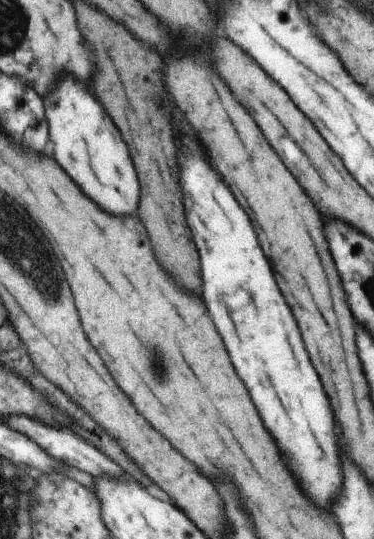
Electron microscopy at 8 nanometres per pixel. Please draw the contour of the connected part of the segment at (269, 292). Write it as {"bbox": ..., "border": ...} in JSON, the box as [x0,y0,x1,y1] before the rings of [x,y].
{"bbox":[177,148,343,510],"border":[[[181,148],[177,162],[181,162],[189,226],[193,226],[197,246],[201,246],[201,274],[205,274],[203,302],[209,306],[209,314],[213,314],[213,322],[217,322],[225,346],[229,346],[229,358],[233,358],[237,374],[245,378],[245,386],[249,386],[249,394],[253,394],[253,402],[257,402],[257,410],[261,410],[261,418],[265,418],[265,426],[269,426],[269,434],[273,434],[293,480],[309,500],[315,500],[315,506],[329,510],[343,482],[339,444],[333,432],[329,402],[309,364],[291,310],[275,286],[271,268],[245,212],[219,176],[195,148]]]}

